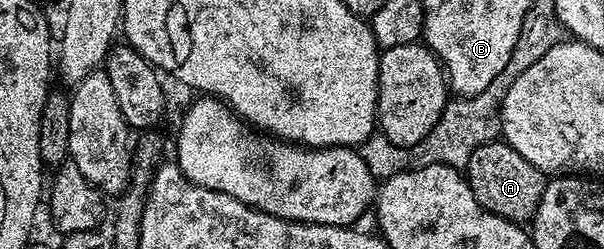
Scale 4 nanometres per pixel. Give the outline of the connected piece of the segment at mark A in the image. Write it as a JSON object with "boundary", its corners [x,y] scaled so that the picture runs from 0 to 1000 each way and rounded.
{"boundary":[[[815,558],[790,590],[790,606],[776,622],[770,707],[790,815],[796,815],[803,847],[854,896],[877,892],[886,867],[907,735],[907,715],[896,683],[882,671],[876,639],[869,639],[831,558]]]}

